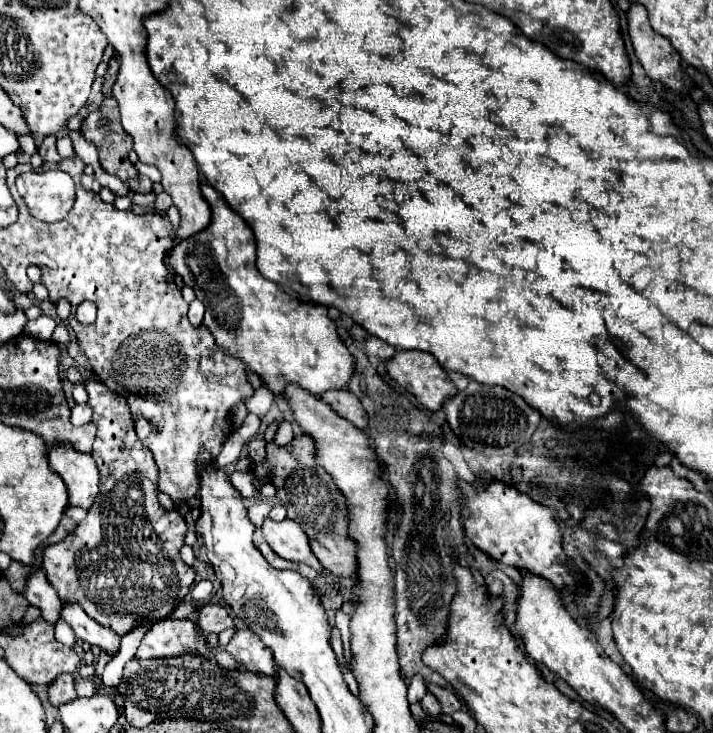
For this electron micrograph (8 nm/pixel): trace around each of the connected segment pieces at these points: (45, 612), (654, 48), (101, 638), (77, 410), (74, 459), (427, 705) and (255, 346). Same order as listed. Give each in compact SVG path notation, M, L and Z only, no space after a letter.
M35 571L31 573L29 581L27 581L27 591L25 597L31 605L35 605L41 611L41 617L49 623L55 625L59 621L59 609L61 609L61 601L59 595L55 593L55 589L49 585L49 581L45 579L43 571Z
M631 3L627 11L627 21L635 55L643 65L645 73L655 81L661 81L663 85L681 91L681 55L673 49L667 37L651 29L647 9L641 3Z
M65 605L61 611L61 619L71 625L79 641L85 641L97 647L101 653L117 655L119 653L119 635L111 629L95 623L79 605Z
M77 403L73 409L71 409L71 423L73 425L85 425L91 421L91 407L87 403Z
M57 445L57 447L49 447L49 465L63 477L69 491L69 505L75 505L87 511L95 503L95 497L99 495L99 469L93 457L87 453L75 451L71 445Z
M425 693L423 695L423 699L421 699L421 707L429 713L429 715L433 715L433 717L439 717L441 715L441 705L439 705L439 701L435 699L435 695L433 693Z
M205 181L201 183L201 195L211 207L211 225L207 225L203 233L195 233L195 237L187 237L187 241L177 243L167 255L167 267L171 273L181 275L185 285L191 287L195 297L205 305L203 323L211 329L217 345L229 355L239 357L245 367L255 371L275 395L283 395L285 385L289 383L299 383L313 395L329 389L347 389L355 359L339 341L335 323L327 315L327 307L293 299L279 285L267 281L255 267L255 239L251 229L241 221L241 217L227 209L223 195Z

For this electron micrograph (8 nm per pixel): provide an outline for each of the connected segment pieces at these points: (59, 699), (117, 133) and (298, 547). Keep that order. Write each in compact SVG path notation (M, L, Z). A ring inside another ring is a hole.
M59 675L57 681L49 685L49 693L47 695L49 695L49 703L53 707L59 707L59 705L63 705L67 701L73 701L77 697L73 675Z
M113 57L113 59L109 61L109 69L107 69L107 73L105 73L105 83L103 83L103 95L105 95L105 99L103 99L103 103L101 103L101 109L99 109L97 113L89 113L89 115L87 115L87 119L85 119L83 125L81 125L81 133L83 133L83 137L85 137L87 141L91 141L91 143L97 147L101 167L103 167L107 173L111 173L111 175L117 175L121 181L127 181L127 179L137 177L137 169L135 169L135 165L127 159L129 151L133 149L133 141L131 141L131 137L125 133L125 129L121 127L121 121L119 121L119 107L117 107L115 97L111 95L113 77L117 77L117 71L119 71L119 59ZM99 117L107 117L109 125L101 129L101 127L99 127Z
M267 519L263 525L263 537L271 545L271 549L285 561L305 563L305 565L313 567L317 573L323 571L319 559L311 553L305 531L293 519L285 519L281 523Z

